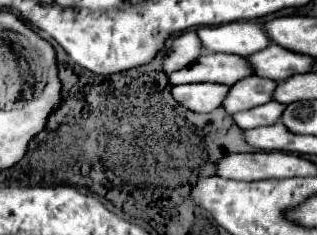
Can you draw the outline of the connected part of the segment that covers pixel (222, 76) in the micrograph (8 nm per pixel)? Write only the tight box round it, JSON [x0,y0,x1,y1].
[169,54,253,86]

